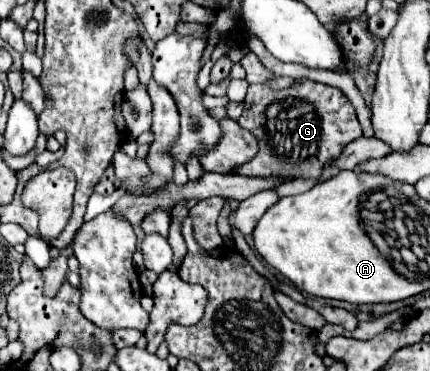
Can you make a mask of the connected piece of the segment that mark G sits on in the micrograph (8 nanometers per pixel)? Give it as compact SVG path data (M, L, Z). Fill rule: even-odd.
M295 78L289 88L281 90L273 90L267 82L251 84L241 120L237 122L257 138L259 152L233 174L253 178L319 178L349 142L363 136L355 108L347 96L335 86L309 78Z

